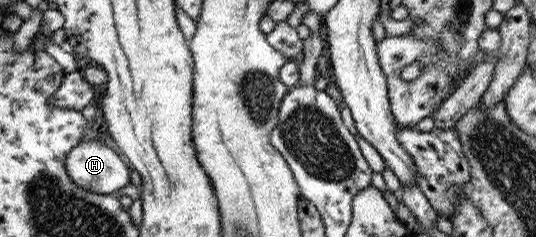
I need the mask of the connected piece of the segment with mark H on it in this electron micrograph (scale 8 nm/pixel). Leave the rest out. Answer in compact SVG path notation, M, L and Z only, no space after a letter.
M94 140L74 146L66 154L64 170L78 188L106 195L126 186L131 171L115 152Z

